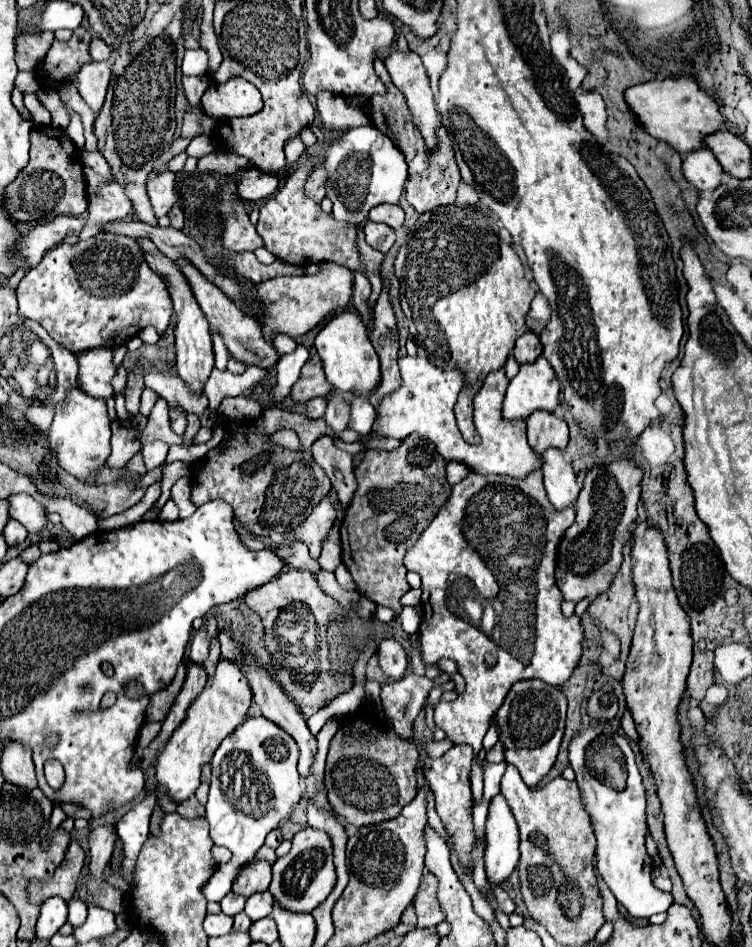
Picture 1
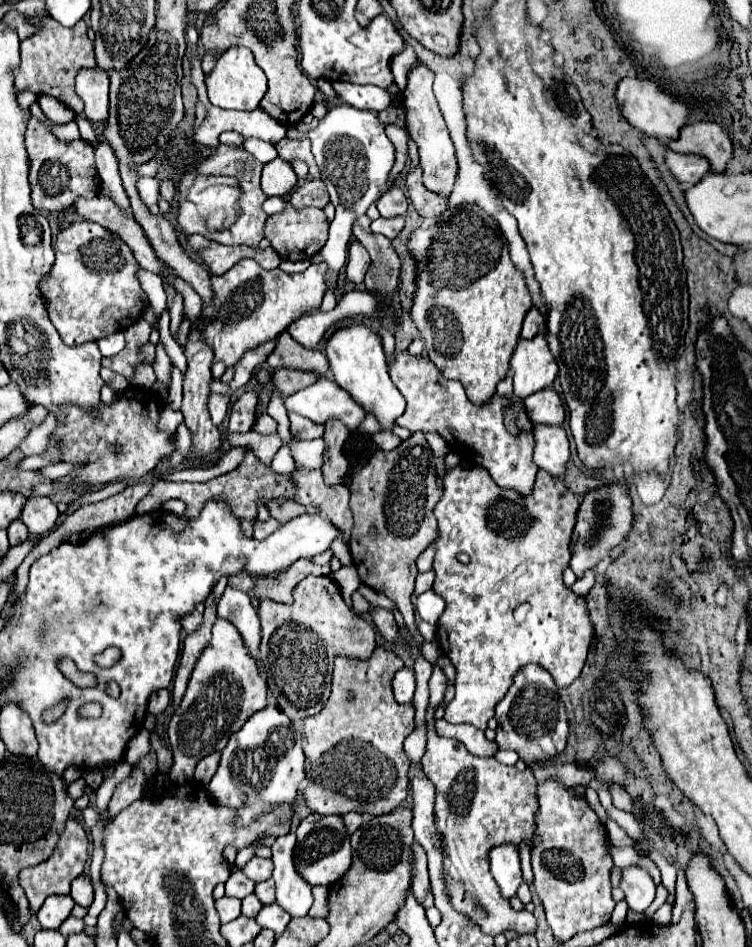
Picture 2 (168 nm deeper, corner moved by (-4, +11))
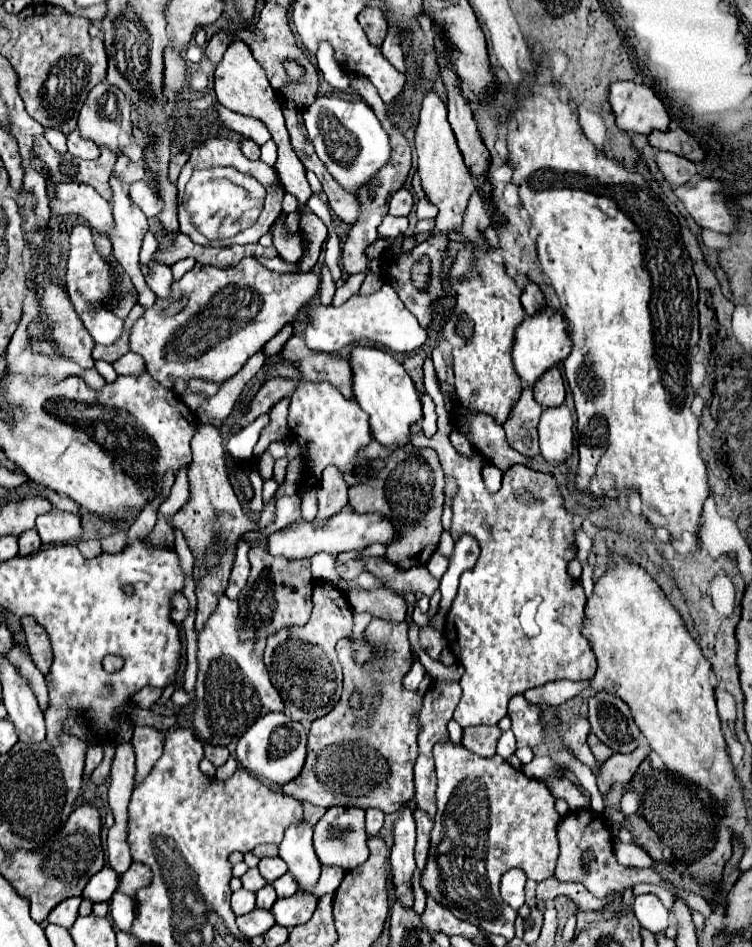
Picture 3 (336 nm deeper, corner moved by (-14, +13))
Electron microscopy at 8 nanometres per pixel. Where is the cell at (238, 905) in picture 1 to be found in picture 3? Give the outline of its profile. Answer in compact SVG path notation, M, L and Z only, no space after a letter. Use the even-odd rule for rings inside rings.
M248 869L240 879L242 879L242 887L248 891L254 891L254 893L266 885L266 879L258 873L258 869Z

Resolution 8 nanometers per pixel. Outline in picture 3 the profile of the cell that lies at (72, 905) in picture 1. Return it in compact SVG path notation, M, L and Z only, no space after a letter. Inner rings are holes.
M104 867L104 871L96 873L90 881L88 887L84 889L84 897L92 899L94 903L98 901L110 901L110 897L114 895L114 891L118 889L118 873L112 867Z

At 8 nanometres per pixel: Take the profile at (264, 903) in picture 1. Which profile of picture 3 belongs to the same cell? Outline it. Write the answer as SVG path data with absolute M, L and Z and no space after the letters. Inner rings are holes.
M284 873L280 879L276 879L274 883L274 889L278 893L278 897L292 897L296 891L298 891L298 885L294 881L294 877L290 873Z

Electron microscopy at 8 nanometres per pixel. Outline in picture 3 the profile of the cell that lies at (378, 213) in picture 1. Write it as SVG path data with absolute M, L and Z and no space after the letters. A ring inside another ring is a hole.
M400 189L400 191L396 191L396 195L392 197L392 201L390 201L390 215L394 215L394 217L404 217L404 215L408 215L410 211L412 211L412 207L414 207L414 201L412 201L412 195L410 195L410 191L408 189Z

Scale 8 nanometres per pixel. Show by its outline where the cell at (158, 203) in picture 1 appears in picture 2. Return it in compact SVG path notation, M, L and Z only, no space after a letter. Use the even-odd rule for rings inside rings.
M140 177L138 179L138 193L142 197L142 201L148 205L148 209L152 213L160 213L158 211L158 195L160 195L160 179L158 177Z

